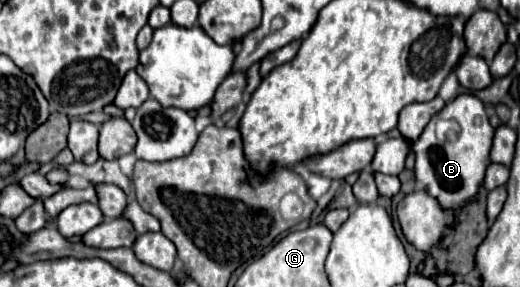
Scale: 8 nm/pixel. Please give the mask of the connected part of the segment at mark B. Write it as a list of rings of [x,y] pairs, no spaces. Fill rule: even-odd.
[[[460,93],[444,105],[426,125],[424,133],[412,143],[416,155],[416,181],[426,183],[426,191],[440,201],[444,209],[458,209],[462,203],[472,201],[478,187],[484,181],[484,171],[490,165],[494,129],[488,121],[488,113],[482,101],[472,93]],[[438,117],[450,117],[460,125],[460,131],[448,131],[446,141],[440,141],[434,133]]]

